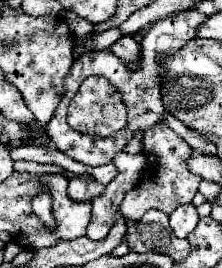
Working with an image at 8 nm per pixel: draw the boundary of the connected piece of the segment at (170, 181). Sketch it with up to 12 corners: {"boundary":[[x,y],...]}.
{"boundary":[[166,123],[144,133],[148,167],[120,213],[172,213],[190,203],[200,177],[190,145]]}

